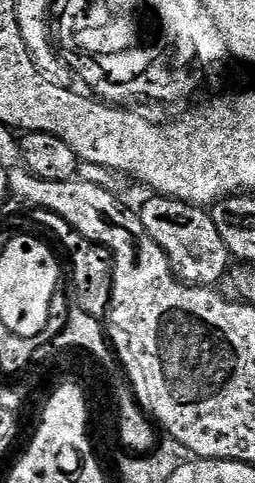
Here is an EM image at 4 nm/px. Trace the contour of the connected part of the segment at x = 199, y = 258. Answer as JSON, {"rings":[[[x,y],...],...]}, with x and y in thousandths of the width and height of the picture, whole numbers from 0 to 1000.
{"rings":[[[608,402],[588,410],[604,412],[580,414],[561,424],[549,451],[596,499],[627,507],[627,516],[643,516],[682,569],[753,594],[839,594],[867,578],[882,580],[910,545],[910,530],[878,507],[878,491],[863,491],[863,474],[847,474],[835,443],[812,431],[757,429],[745,420],[702,412],[663,412],[651,404]]]}

